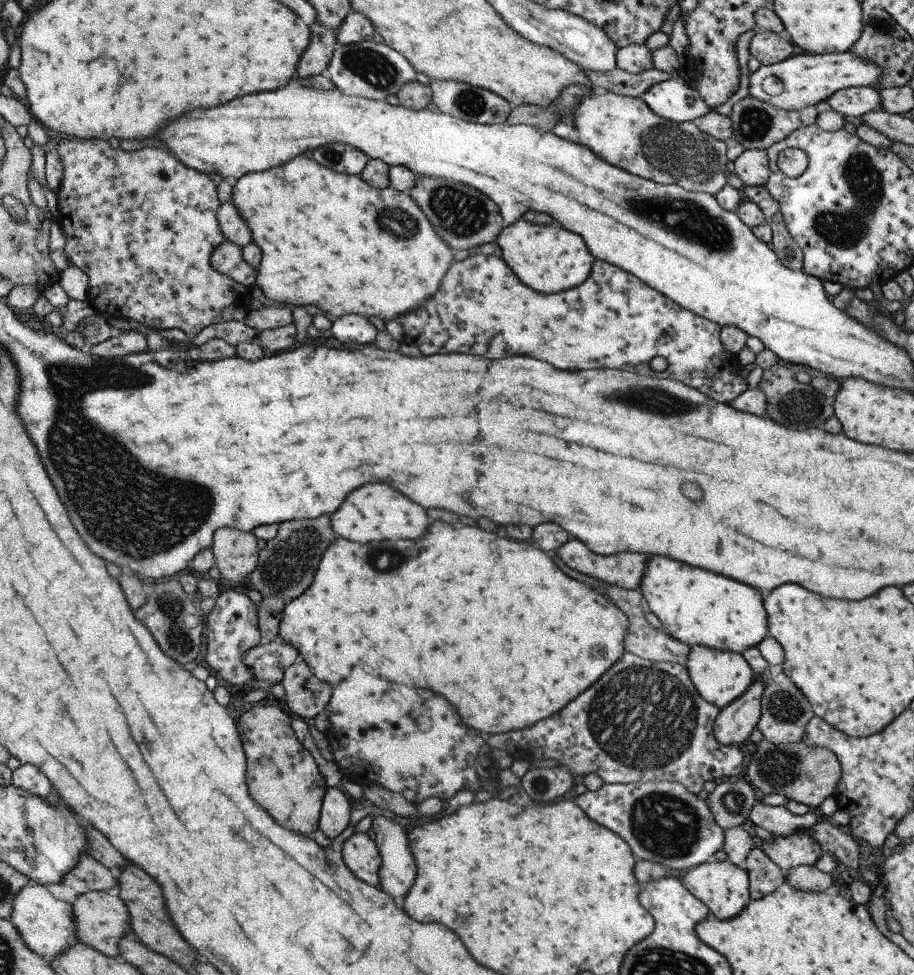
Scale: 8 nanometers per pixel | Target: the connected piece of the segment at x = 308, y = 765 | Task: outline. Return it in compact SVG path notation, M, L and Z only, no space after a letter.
M256 704L247 712L239 712L237 716L239 731L242 735L243 750L247 754L248 782L252 782L252 794L256 794L256 802L280 822L280 826L290 824L290 799L296 799L297 816L302 818L300 826L294 830L302 834L312 834L319 829L319 818L323 798L327 789L326 781L314 757L304 750L300 741L294 736L290 726L290 716L274 704Z

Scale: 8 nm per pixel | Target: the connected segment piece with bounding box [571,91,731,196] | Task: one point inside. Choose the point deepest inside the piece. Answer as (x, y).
(623, 131)

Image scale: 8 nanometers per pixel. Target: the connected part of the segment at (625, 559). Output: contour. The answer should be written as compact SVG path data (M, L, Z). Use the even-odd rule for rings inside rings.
M570 540L558 550L558 558L576 572L590 578L598 578L604 584L616 585L625 589L638 589L646 566L644 554L612 554L598 556L592 554L582 542Z

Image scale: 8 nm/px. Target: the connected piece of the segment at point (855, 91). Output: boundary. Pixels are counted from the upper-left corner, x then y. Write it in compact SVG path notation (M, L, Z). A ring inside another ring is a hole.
M866 86L838 90L828 100L828 106L846 116L862 116L880 109L880 94Z

